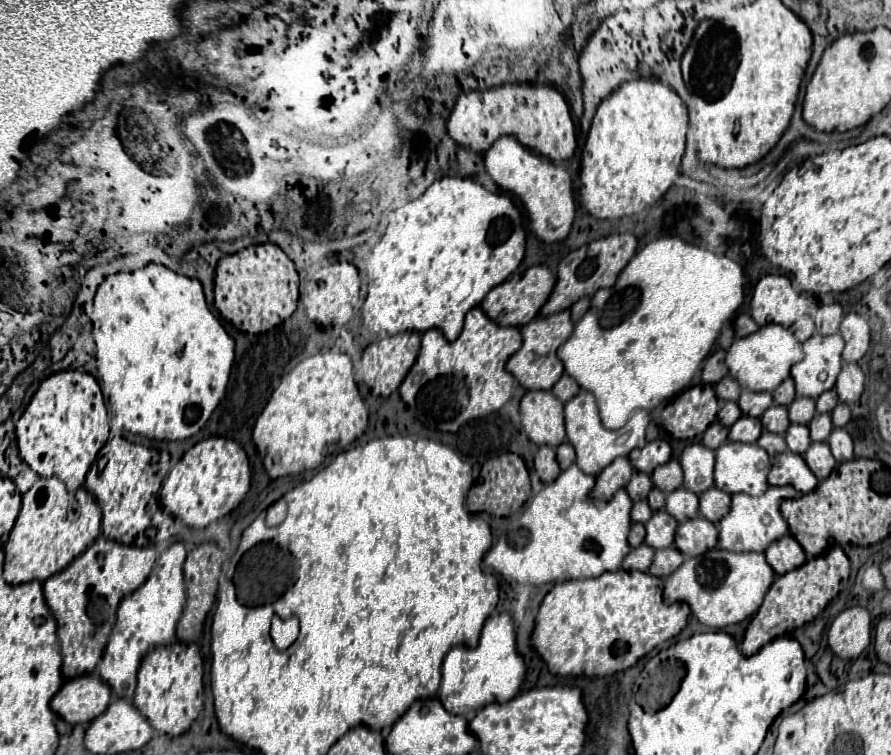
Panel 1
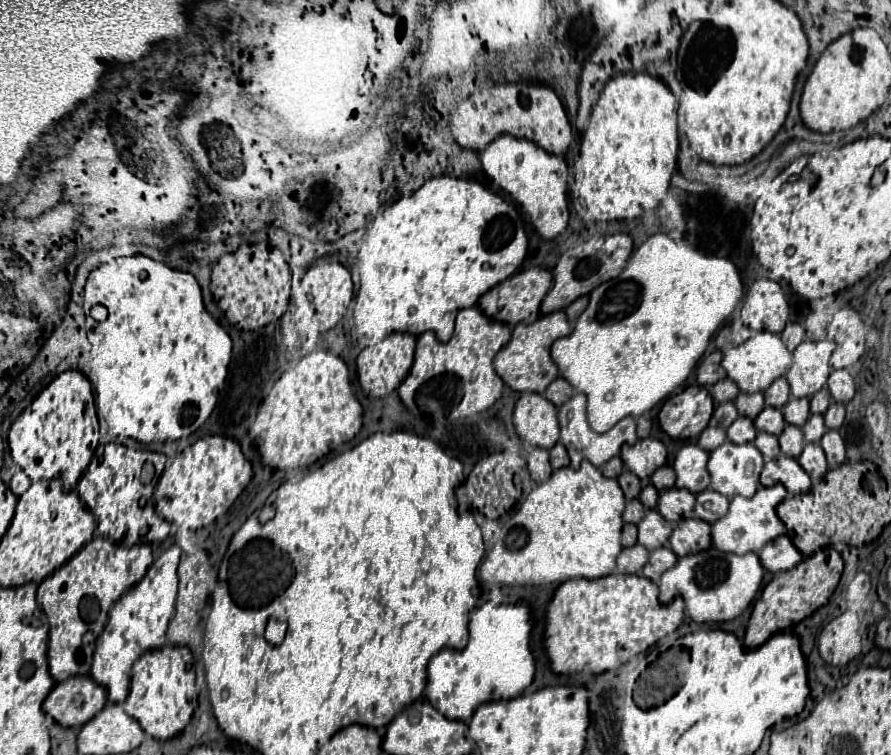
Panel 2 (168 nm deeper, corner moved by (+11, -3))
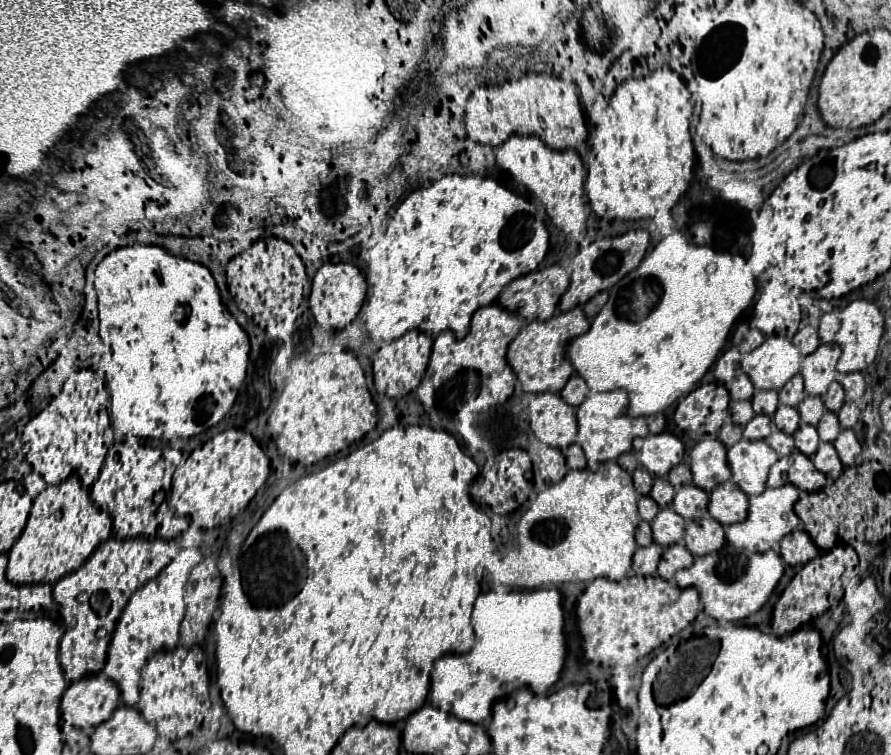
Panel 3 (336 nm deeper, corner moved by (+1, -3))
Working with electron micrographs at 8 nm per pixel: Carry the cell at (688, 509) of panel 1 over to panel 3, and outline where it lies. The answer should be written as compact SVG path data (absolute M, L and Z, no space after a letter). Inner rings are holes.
M694 484L678 488L672 502L674 512L680 514L684 520L702 518L706 514L706 506L708 506L708 494Z

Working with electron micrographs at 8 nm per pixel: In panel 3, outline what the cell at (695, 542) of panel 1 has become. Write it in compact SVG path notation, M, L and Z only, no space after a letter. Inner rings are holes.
M700 518L686 524L684 544L692 554L710 554L724 546L724 526L714 522L714 518Z

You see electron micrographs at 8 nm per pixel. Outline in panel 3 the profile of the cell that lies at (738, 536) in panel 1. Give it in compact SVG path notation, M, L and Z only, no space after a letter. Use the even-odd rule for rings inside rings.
M790 484L780 486L780 488L766 488L762 494L750 496L748 518L744 522L738 522L726 528L728 542L748 552L766 552L766 550L778 548L780 540L800 524L800 518L794 514L796 500L798 500L798 488Z

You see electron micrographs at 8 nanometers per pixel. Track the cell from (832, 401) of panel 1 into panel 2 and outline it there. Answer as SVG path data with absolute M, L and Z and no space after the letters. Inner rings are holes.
M822 388L820 392L816 392L812 398L810 398L810 410L812 414L824 414L824 410L830 406L830 394L828 394L828 388Z

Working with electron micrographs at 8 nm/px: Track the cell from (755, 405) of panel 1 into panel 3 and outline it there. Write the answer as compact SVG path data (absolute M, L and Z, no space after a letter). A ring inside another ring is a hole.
M756 390L754 398L750 398L754 414L772 416L778 408L778 390Z

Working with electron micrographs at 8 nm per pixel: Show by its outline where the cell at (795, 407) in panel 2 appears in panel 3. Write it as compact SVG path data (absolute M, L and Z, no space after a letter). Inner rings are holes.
M808 396L804 402L800 402L800 406L798 406L798 412L800 412L800 420L802 422L806 422L806 424L812 424L812 426L816 426L818 424L818 420L822 418L822 414L824 414L824 402L822 402L822 398L818 398L818 396Z

